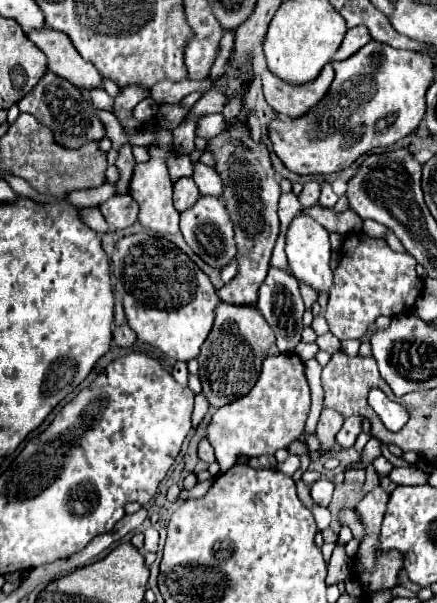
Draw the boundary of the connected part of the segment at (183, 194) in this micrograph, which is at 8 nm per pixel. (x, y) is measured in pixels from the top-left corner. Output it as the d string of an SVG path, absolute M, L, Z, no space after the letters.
M181 177L173 185L173 201L179 211L189 209L199 197L199 189L191 177Z

